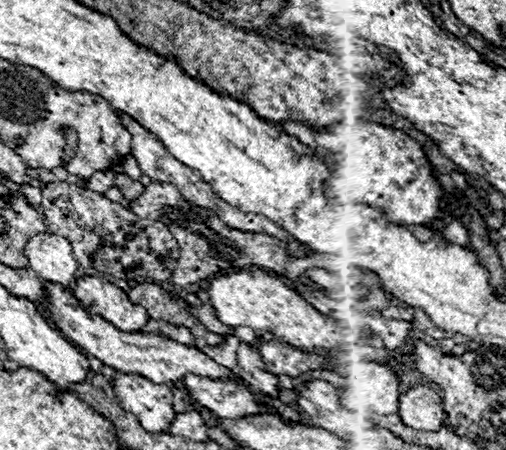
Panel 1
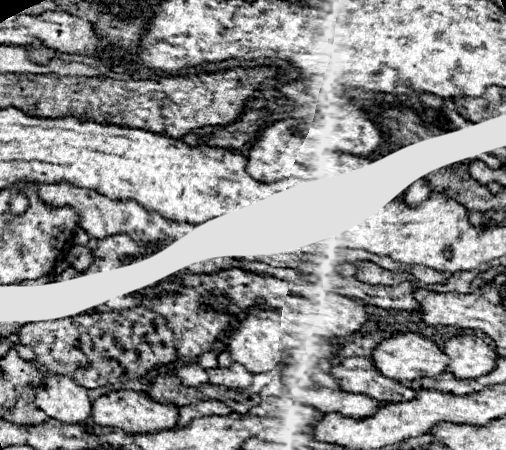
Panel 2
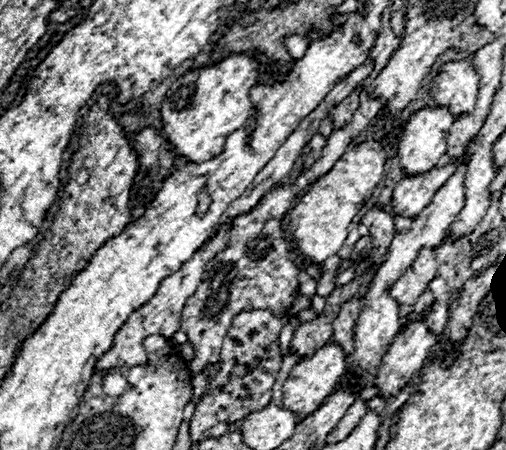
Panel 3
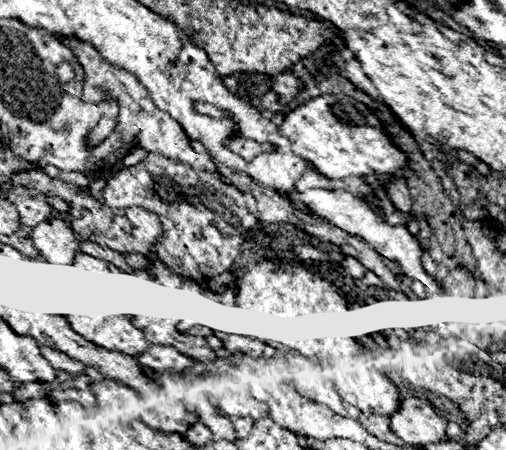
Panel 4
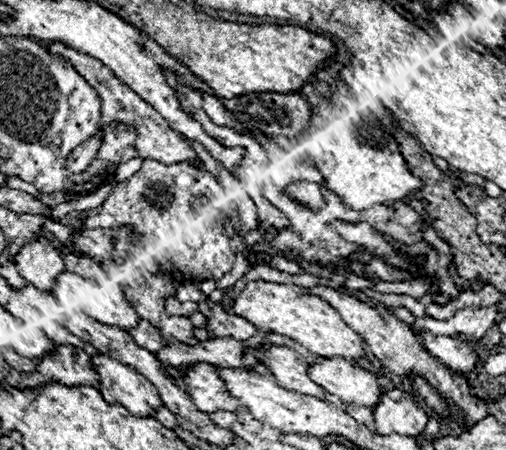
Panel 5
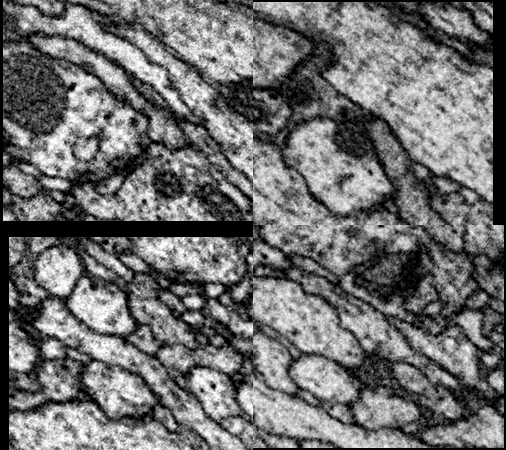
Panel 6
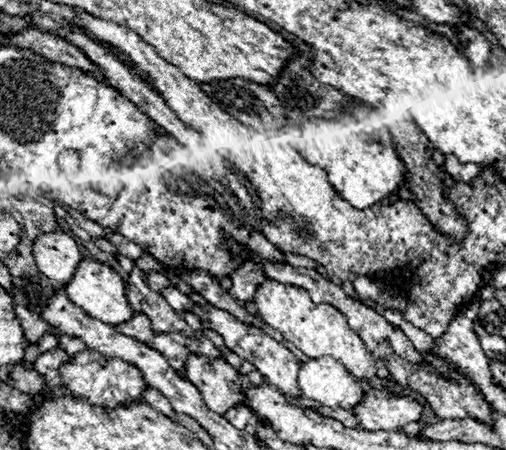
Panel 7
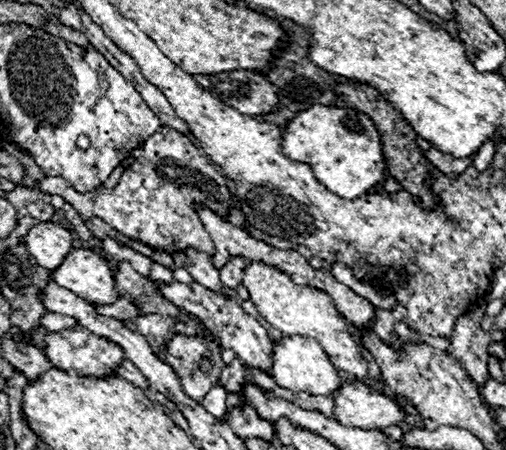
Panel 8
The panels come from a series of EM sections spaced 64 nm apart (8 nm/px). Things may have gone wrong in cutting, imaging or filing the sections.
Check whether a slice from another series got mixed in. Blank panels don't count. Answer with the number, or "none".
none

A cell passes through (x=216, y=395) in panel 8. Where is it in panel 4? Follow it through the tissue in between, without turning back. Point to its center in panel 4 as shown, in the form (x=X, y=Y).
(x=244, y=427)

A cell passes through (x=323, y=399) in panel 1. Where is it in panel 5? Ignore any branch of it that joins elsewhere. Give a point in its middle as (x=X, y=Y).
(x=291, y=368)

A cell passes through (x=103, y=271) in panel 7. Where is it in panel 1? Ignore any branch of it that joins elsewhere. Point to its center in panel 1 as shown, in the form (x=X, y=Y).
(x=99, y=296)

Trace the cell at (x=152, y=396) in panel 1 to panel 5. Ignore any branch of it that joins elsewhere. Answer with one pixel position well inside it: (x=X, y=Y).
(x=119, y=385)

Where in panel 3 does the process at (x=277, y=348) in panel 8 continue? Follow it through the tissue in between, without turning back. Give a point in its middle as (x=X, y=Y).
(x=425, y=139)

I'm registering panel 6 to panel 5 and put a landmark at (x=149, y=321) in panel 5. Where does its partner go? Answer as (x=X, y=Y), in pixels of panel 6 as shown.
(x=154, y=326)

